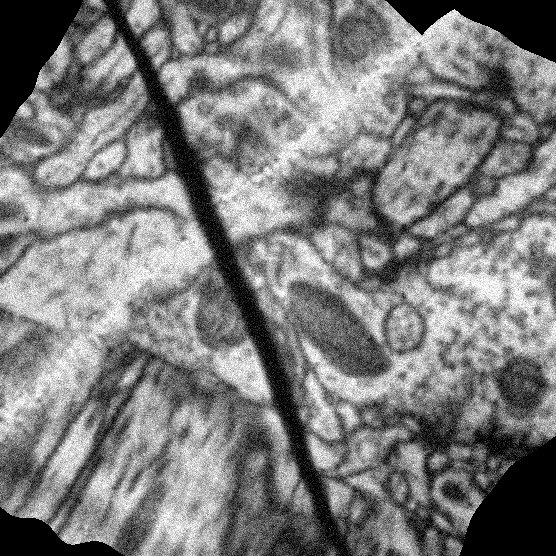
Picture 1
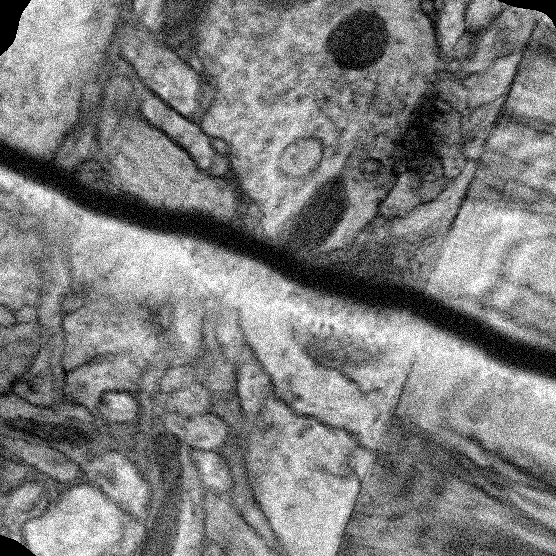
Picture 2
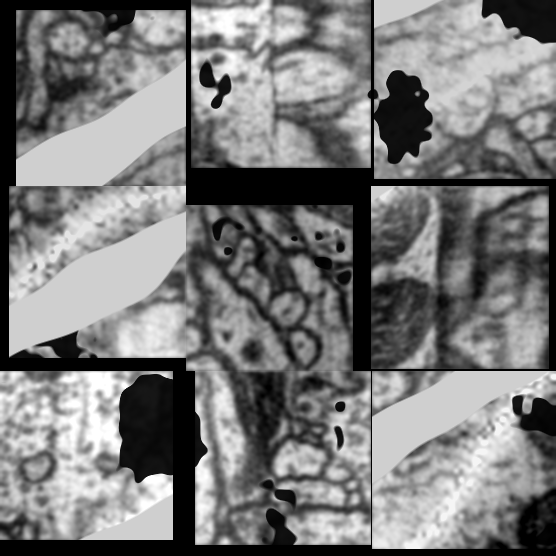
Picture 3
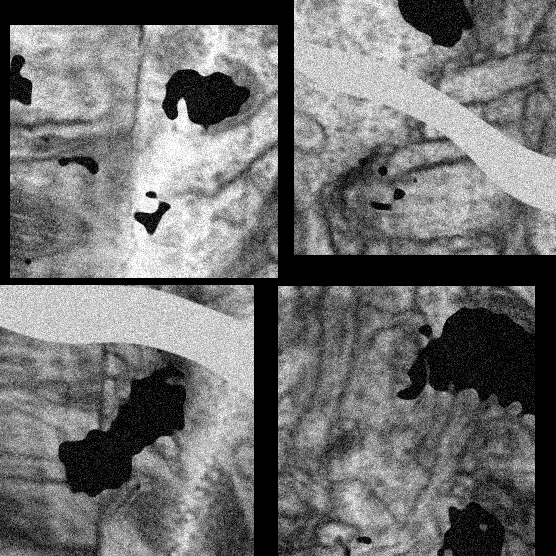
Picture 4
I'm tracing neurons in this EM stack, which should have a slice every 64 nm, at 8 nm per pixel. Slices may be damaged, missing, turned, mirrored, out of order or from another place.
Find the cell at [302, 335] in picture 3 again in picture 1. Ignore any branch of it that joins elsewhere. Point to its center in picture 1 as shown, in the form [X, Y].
[107, 161]

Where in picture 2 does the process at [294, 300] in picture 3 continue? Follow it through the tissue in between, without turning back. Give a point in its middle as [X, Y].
[207, 432]

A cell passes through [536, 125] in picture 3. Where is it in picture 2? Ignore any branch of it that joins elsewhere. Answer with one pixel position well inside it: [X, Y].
[90, 383]

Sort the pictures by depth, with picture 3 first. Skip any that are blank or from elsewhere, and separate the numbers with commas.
3, 2, 4, 1

